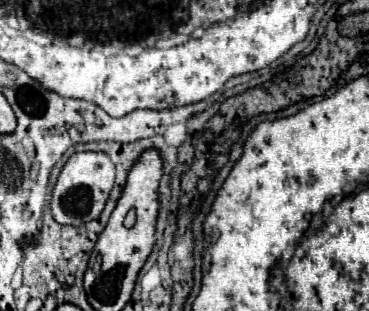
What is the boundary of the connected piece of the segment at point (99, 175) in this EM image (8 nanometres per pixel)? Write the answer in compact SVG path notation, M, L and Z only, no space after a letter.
M102 152L72 154L68 162L64 164L58 176L58 182L54 186L54 192L52 192L50 210L52 210L54 220L64 226L78 226L78 224L96 220L106 206L112 186L114 186L114 164L106 154Z

